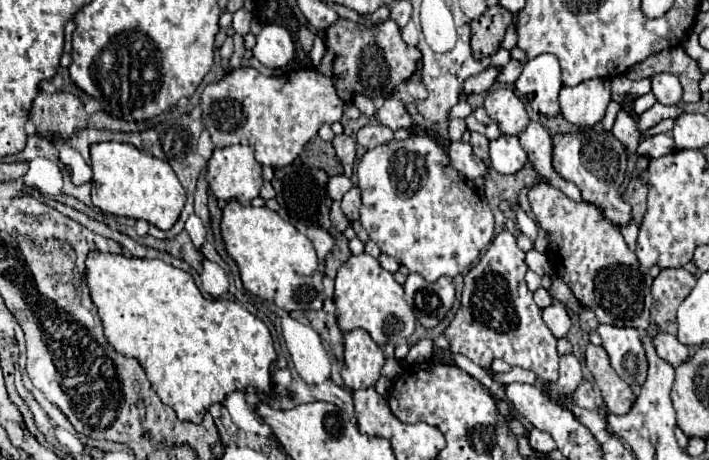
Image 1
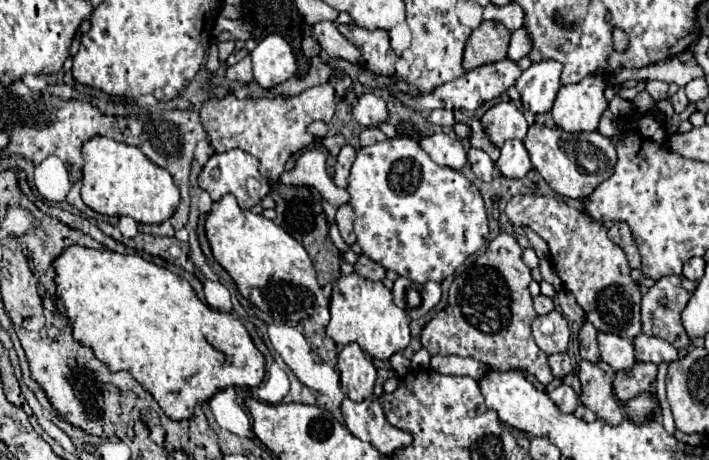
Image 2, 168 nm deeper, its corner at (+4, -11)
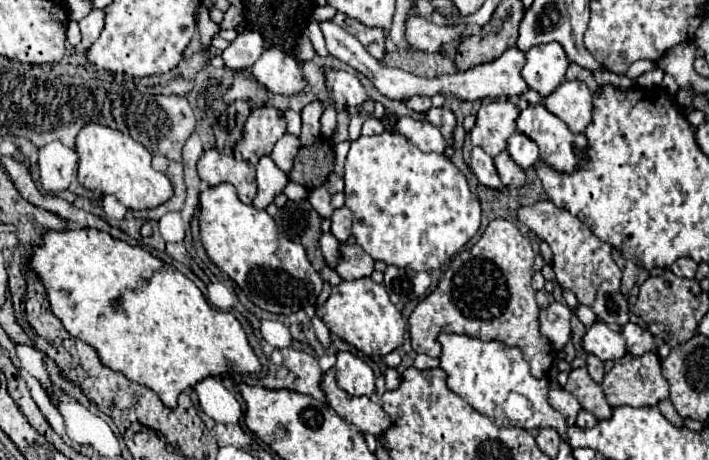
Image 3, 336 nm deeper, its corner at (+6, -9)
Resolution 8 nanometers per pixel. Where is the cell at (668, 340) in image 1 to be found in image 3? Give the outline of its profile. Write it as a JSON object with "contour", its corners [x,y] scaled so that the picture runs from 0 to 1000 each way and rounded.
{"contour":[[[886,700],[883,709],[877,709],[877,730],[883,739],[886,765],[894,774],[906,774],[911,765],[925,765],[922,730],[894,700]]]}

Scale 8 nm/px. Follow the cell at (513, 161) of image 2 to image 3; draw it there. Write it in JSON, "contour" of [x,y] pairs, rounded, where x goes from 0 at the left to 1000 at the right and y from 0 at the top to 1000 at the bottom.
{"contour":[[[728,287],[717,304],[717,330],[725,343],[725,352],[736,365],[748,365],[759,348],[759,313],[753,304],[742,300],[742,291],[733,291],[733,287]]]}

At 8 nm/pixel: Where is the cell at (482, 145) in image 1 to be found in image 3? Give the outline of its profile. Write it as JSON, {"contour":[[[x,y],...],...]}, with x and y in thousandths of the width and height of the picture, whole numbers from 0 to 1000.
{"contour":[[[669,322],[666,326],[666,352],[663,352],[663,370],[671,378],[674,396],[691,413],[702,413],[711,417],[714,404],[705,396],[700,361],[694,352],[694,339],[688,339],[680,322]]]}

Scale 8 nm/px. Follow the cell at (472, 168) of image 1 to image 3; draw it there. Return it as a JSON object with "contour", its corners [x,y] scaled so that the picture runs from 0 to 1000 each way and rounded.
{"contour":[[[567,252],[559,265],[559,283],[561,283],[561,291],[581,304],[595,330],[618,330],[618,335],[623,335],[626,322],[629,322],[626,296],[606,265],[595,265],[595,261],[584,261],[578,252]]]}

